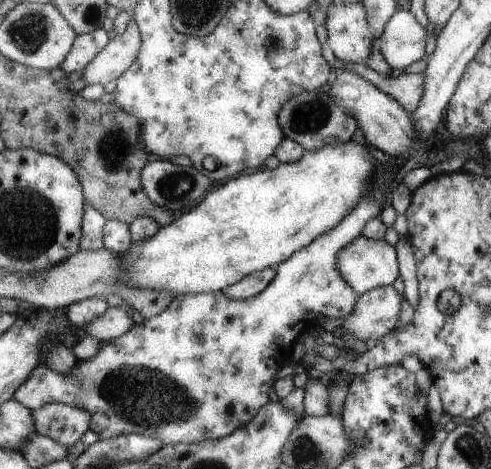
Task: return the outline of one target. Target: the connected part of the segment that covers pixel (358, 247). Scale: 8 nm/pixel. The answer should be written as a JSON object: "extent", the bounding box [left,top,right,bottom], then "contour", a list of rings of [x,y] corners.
{"extent":[337,238,399,294],"contour":[[[355,238],[337,254],[337,268],[357,294],[391,285],[399,275],[396,248],[384,240]]]}

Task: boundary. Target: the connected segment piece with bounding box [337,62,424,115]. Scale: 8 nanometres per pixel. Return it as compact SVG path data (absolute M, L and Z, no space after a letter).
M339 62L346 71L359 75L368 80L375 88L396 100L410 115L417 108L424 87L424 74L419 73L395 73L383 76L363 63Z

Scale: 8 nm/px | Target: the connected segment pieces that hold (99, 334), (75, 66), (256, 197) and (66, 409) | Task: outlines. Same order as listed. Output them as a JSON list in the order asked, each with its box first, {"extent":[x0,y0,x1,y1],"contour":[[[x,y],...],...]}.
[{"extent":[81,302,134,343],"contour":[[[125,302],[119,307],[109,307],[103,316],[97,317],[81,332],[98,338],[103,343],[115,341],[116,338],[132,328],[134,322],[131,320],[130,311],[131,308]]]},{"extent":[60,26,111,74],"contour":[[[104,26],[90,33],[81,33],[60,68],[67,74],[73,74],[77,70],[83,72],[84,68],[107,46],[110,39],[111,34]]]},{"extent":[121,136,373,294],"contour":[[[358,136],[342,143],[305,151],[292,163],[279,163],[272,170],[261,168],[230,178],[168,225],[159,227],[151,238],[132,243],[121,254],[121,282],[132,289],[199,294],[221,291],[248,274],[275,267],[297,250],[328,233],[360,200],[373,170],[373,158]]]},{"extent":[33,403,92,446],"contour":[[[51,403],[33,411],[36,432],[65,446],[73,446],[90,430],[92,414],[81,407]]]}]

